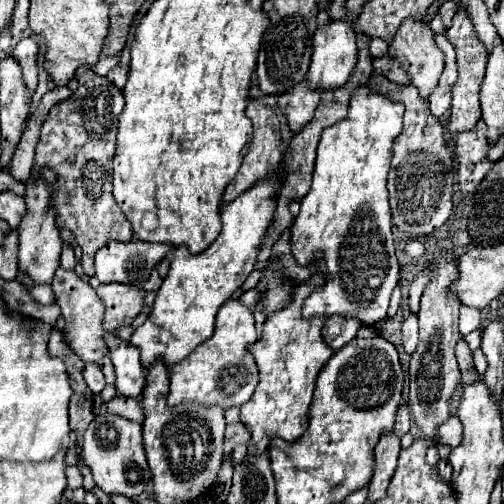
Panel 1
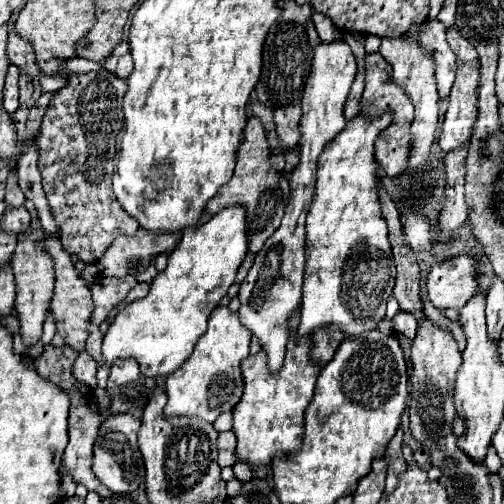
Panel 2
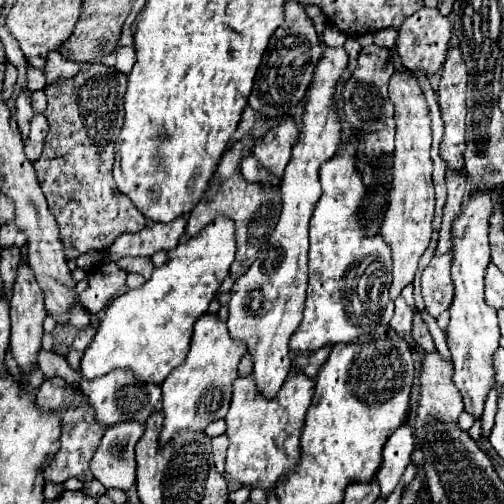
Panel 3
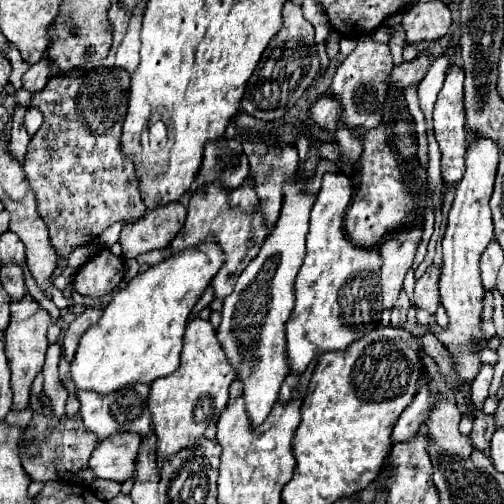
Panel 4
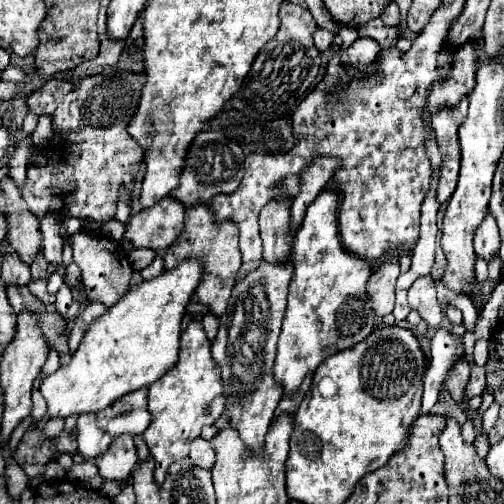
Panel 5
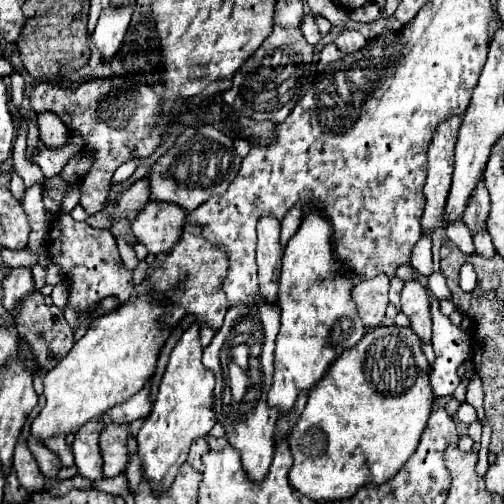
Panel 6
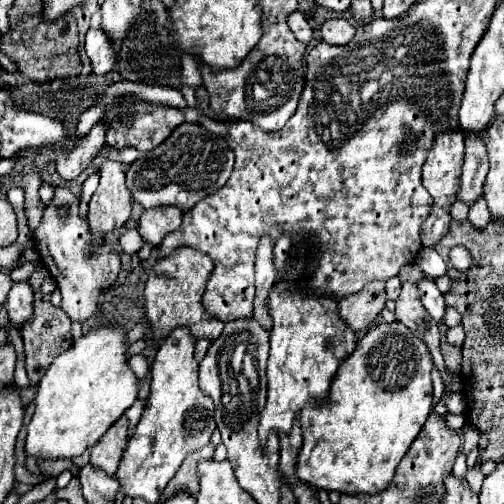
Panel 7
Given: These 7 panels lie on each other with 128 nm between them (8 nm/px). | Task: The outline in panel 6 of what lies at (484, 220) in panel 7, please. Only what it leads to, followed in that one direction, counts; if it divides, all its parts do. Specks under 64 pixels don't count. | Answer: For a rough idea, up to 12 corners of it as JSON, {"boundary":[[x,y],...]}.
{"boundary":[[486,230],[474,234],[476,252],[490,258],[494,246]]}

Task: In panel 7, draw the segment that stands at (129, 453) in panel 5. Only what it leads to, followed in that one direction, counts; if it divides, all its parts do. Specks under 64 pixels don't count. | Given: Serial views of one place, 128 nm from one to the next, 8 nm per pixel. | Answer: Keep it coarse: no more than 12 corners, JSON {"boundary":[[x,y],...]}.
{"boundary":[[122,416],[90,448],[90,464],[114,476],[128,418]]}

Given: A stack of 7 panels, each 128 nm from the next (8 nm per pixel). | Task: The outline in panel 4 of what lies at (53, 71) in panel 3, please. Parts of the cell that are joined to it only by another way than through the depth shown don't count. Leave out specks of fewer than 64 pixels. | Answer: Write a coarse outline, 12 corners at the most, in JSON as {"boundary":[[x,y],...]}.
{"boundary":[[48,58],[32,64],[22,76],[22,86],[36,92],[50,78]]}

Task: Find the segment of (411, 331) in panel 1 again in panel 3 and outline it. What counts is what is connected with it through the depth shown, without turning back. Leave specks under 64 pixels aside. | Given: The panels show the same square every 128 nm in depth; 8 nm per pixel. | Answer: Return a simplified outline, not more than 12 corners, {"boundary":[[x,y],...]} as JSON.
{"boundary":[[398,298],[390,326],[410,338],[412,310]]}

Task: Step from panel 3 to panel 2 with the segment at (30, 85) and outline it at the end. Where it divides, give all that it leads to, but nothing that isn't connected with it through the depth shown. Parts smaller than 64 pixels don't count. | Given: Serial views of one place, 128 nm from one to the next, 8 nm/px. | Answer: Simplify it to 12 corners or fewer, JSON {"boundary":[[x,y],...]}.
{"boundary":[[42,74],[39,82],[43,92],[55,92],[66,86],[60,75]]}

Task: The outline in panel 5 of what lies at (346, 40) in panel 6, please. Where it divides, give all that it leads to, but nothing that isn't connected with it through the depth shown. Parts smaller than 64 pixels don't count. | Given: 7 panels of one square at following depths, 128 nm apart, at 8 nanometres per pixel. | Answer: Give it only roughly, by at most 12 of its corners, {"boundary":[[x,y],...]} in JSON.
{"boundary":[[356,38],[342,64],[370,66],[380,52],[372,38]]}

